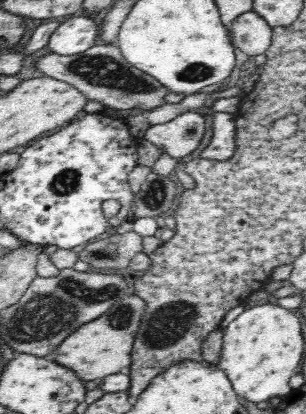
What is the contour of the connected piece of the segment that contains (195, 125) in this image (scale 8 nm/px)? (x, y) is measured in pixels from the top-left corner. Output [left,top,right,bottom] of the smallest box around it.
[144,111,209,160]

